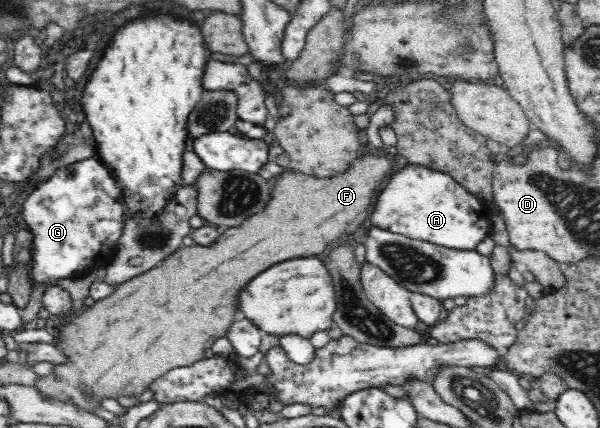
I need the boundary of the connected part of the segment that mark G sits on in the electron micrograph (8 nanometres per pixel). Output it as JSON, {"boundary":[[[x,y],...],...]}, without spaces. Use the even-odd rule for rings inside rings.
{"boundary":[[[99,157],[84,159],[58,169],[47,181],[35,187],[23,203],[23,217],[34,235],[31,273],[33,288],[39,283],[71,278],[78,271],[101,269],[103,255],[117,245],[122,234],[125,213],[123,190]]]}

